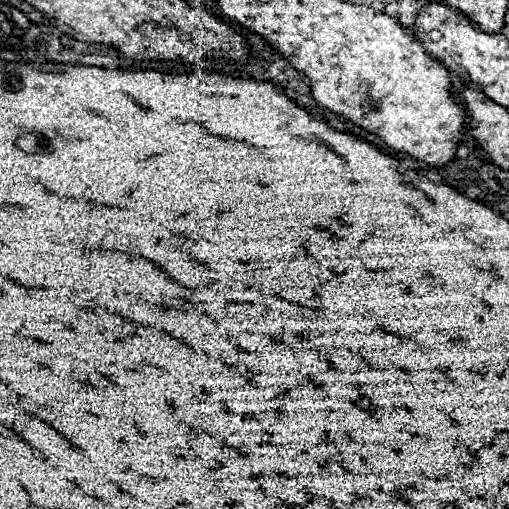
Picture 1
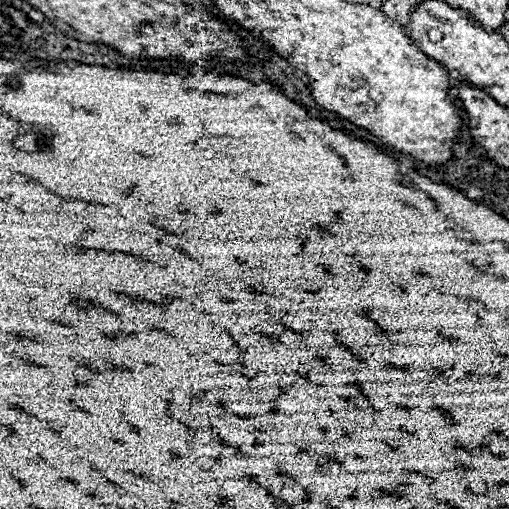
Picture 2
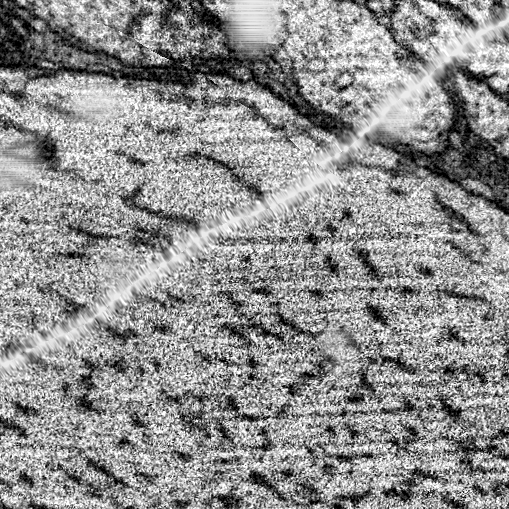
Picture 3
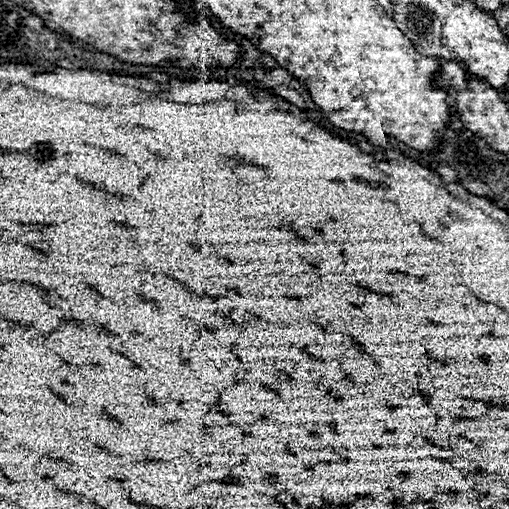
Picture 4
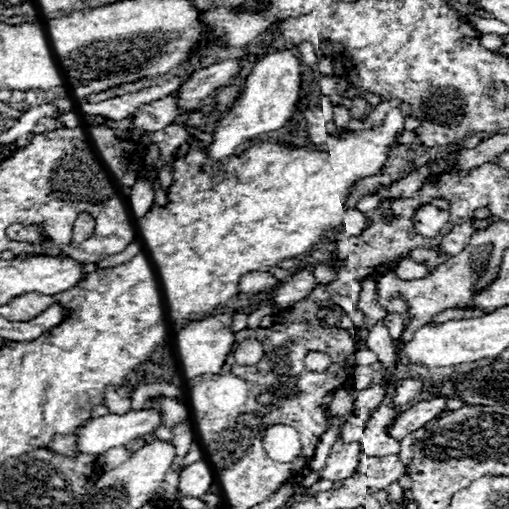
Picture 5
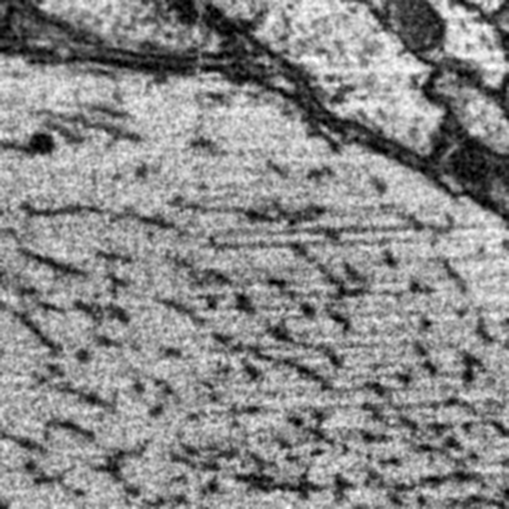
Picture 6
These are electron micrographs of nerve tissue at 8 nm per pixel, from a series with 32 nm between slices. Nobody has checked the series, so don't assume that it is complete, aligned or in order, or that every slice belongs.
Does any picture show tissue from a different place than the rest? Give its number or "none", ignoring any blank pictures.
5

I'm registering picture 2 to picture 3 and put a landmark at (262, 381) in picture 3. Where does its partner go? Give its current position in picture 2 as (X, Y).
(250, 379)

